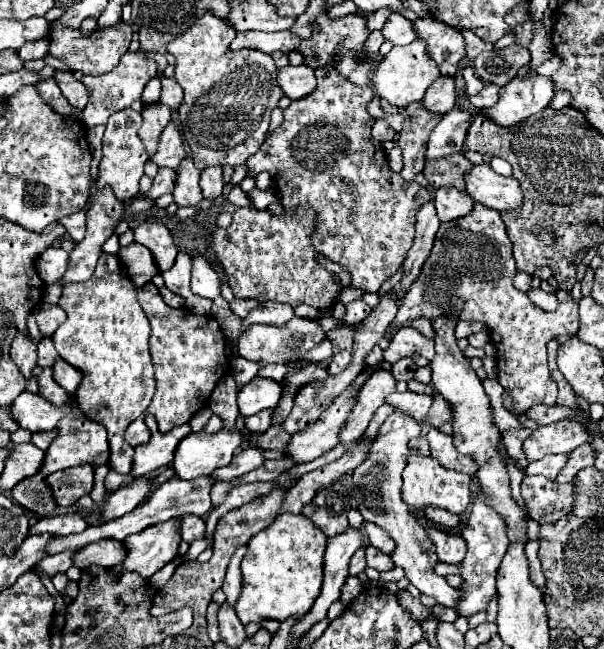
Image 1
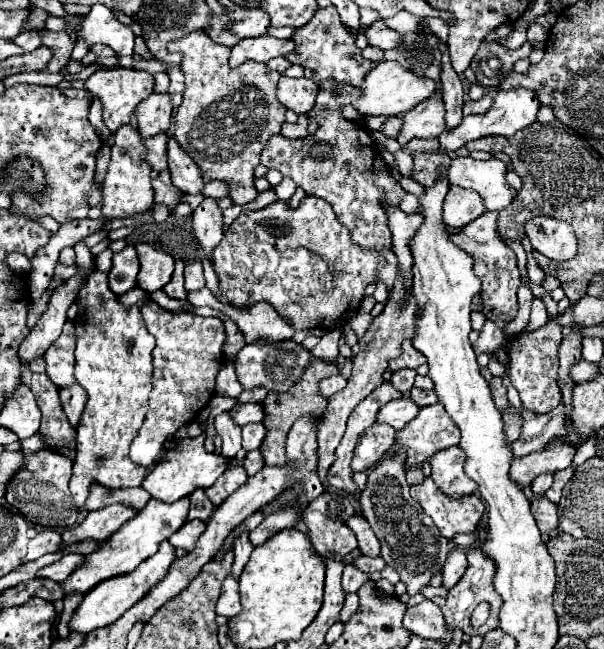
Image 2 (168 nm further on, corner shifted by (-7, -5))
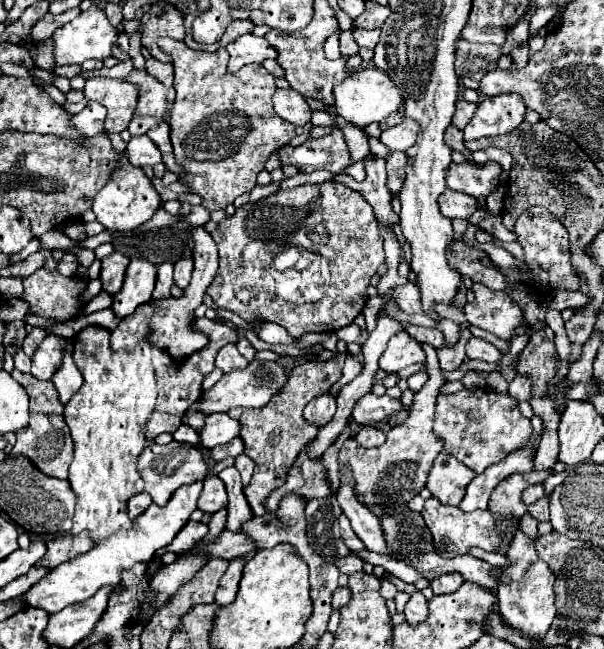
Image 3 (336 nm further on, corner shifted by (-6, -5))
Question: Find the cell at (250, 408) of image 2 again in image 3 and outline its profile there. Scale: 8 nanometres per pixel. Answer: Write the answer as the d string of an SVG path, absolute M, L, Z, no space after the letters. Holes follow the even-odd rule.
M213 413L205 419L205 427L201 431L201 447L213 449L217 445L225 445L239 435L241 427L243 425L227 413Z

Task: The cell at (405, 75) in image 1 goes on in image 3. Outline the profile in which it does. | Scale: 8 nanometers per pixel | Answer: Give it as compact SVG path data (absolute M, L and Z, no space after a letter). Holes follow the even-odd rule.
M365 67L363 71L347 77L341 85L335 85L335 107L341 117L351 121L357 127L367 127L369 123L379 123L381 119L397 113L403 105L403 95L399 87L391 81L387 73L377 67Z

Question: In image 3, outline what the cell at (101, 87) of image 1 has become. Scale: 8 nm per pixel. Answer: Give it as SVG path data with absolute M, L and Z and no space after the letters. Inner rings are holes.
M95 77L87 79L83 89L87 99L99 101L107 107L107 119L105 119L105 133L121 133L129 127L129 121L133 117L137 99L139 99L139 87L129 83L127 79L107 79L107 77Z

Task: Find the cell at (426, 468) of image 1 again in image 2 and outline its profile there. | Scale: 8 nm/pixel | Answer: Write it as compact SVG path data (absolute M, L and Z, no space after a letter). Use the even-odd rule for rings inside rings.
M430 477L424 479L422 485L412 487L412 497L422 505L424 513L432 517L446 539L454 539L456 533L476 533L484 515L484 503L476 495L456 501L438 491Z

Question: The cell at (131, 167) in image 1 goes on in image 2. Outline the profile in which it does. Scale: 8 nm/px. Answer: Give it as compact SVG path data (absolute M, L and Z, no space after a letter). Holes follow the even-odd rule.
M122 125L116 133L116 143L112 147L112 159L108 173L102 181L102 217L106 219L126 219L138 213L146 213L154 205L154 191L150 185L152 167L144 161L144 145L138 129Z

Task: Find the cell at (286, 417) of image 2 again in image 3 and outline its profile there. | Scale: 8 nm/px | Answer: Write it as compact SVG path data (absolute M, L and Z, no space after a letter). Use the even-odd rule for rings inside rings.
M339 353L337 357L333 357L331 361L321 361L321 359L311 359L303 365L297 365L291 373L289 373L289 381L287 385L281 389L279 395L275 395L267 405L259 407L259 409L245 409L241 415L241 437L245 441L245 455L249 455L257 465L255 465L255 473L251 483L243 489L245 497L253 509L253 515L263 515L267 513L263 509L263 501L265 497L283 485L283 481L287 479L287 473L295 461L295 457L299 455L299 449L311 441L313 437L317 437L319 427L313 421L307 421L303 417L303 407L317 397L319 393L327 391L339 377L341 377L341 369L343 369L343 361L345 361L345 353Z

